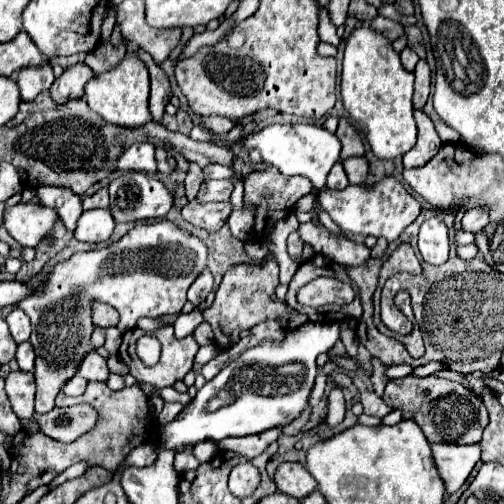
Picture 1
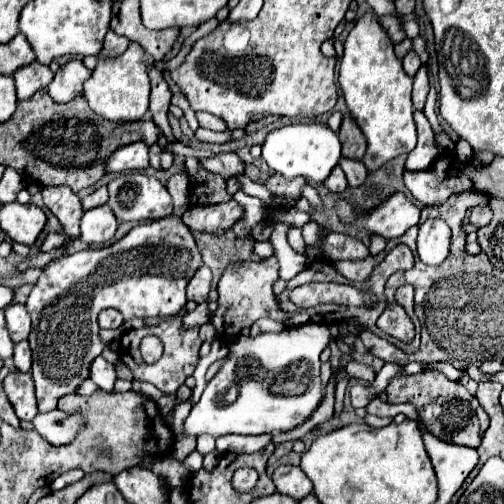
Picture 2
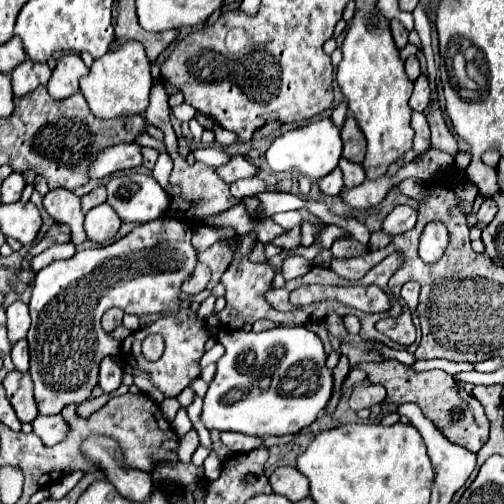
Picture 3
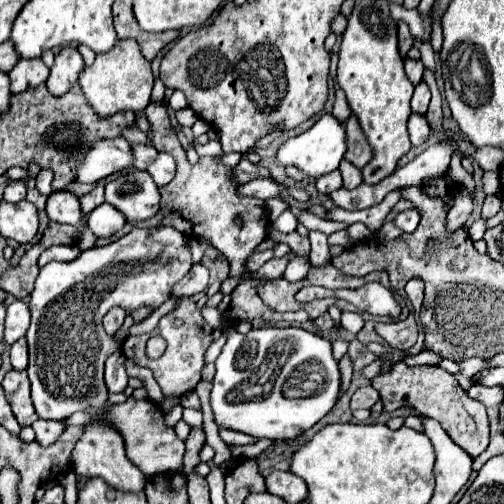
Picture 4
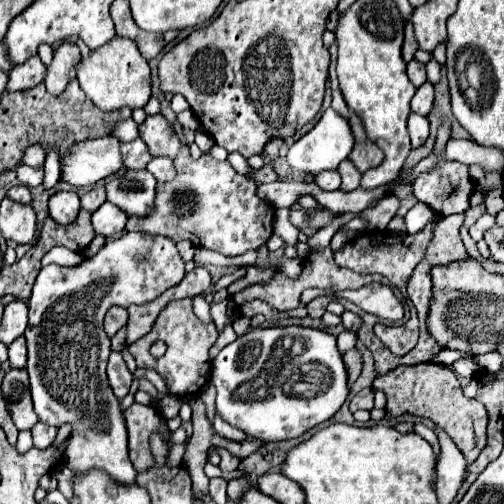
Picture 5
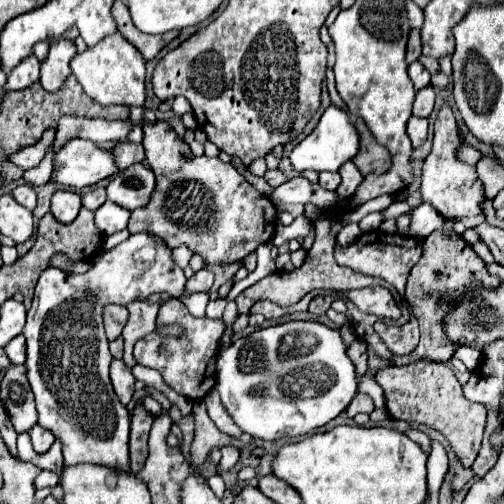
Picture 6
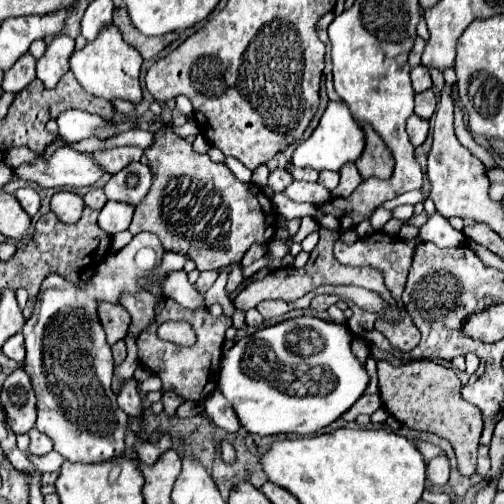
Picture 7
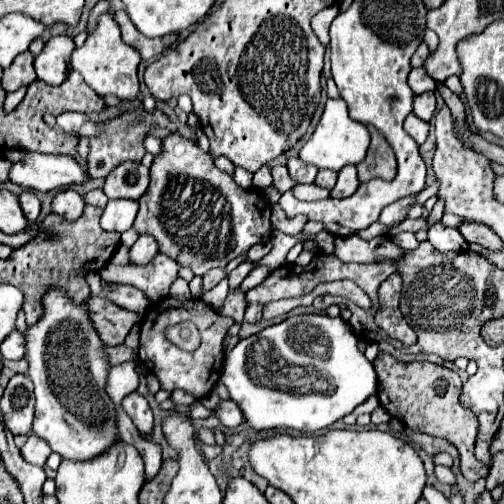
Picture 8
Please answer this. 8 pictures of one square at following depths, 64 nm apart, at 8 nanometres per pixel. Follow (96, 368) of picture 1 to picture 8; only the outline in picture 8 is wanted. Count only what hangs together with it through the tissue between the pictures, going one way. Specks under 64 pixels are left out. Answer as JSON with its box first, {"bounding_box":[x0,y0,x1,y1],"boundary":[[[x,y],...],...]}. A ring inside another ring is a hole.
{"bounding_box":[124,392,154,436],"boundary":[[[134,392],[132,396],[124,398],[124,410],[128,412],[128,416],[132,418],[134,426],[138,428],[138,432],[142,436],[150,436],[154,430],[154,418],[152,418],[152,410],[146,402],[144,396],[140,396],[138,392]]]}

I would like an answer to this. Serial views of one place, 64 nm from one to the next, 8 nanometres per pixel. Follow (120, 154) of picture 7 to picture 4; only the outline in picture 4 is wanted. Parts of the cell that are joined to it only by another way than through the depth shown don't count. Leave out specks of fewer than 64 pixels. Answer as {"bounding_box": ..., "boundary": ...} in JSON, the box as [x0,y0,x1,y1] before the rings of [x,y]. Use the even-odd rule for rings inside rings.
{"bounding_box":[130,144,158,170],"boundary":[[[130,144],[132,146],[132,154],[134,154],[134,168],[136,170],[146,170],[150,166],[150,162],[158,156],[158,152],[148,146],[148,144]]]}

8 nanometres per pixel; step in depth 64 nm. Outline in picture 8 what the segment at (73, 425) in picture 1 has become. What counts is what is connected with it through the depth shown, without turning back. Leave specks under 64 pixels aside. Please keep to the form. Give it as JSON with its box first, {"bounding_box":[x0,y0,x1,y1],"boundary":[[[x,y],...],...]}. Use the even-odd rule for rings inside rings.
{"bounding_box":[20,434,52,468],"boundary":[[[32,434],[28,436],[28,442],[20,448],[20,454],[24,456],[24,460],[34,466],[40,466],[40,468],[46,464],[50,452],[52,450],[48,448],[48,444],[44,444],[42,440],[36,440],[36,436],[32,436]]]}

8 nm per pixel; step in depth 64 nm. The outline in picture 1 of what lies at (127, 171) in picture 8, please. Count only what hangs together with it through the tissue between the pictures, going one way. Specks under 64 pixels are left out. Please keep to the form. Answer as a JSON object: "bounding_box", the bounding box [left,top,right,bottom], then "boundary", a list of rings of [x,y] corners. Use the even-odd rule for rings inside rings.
{"bounding_box":[110,172,172,222],"boundary":[[[124,172],[110,182],[110,212],[116,222],[164,218],[172,208],[172,194],[150,174]]]}

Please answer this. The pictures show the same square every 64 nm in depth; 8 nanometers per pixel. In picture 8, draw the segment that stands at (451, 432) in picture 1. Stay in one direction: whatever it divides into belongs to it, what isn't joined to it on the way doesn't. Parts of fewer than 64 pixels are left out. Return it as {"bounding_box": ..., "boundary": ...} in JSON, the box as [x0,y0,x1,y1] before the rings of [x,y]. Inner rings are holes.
{"bounding_box":[374,352,490,482],"boundary":[[[384,352],[376,356],[374,368],[378,374],[378,398],[390,416],[398,418],[400,422],[404,422],[408,428],[416,432],[424,432],[452,442],[460,452],[460,470],[466,480],[476,482],[488,476],[490,464],[486,464],[484,468],[484,464],[474,458],[478,420],[470,410],[462,408],[458,402],[462,380],[454,370],[448,370],[432,362],[418,362],[418,360],[406,364]]]}

